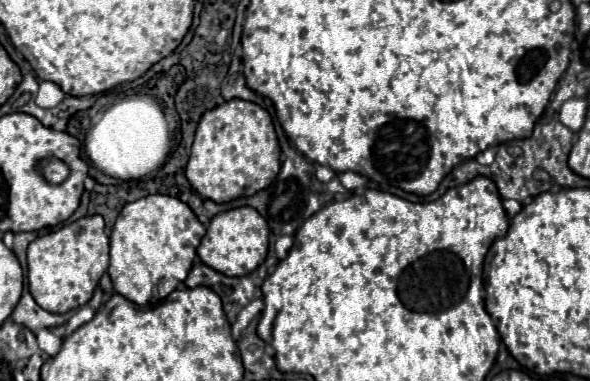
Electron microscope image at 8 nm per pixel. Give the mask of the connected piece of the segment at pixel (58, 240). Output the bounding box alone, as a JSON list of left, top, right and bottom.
[27,216,109,314]

